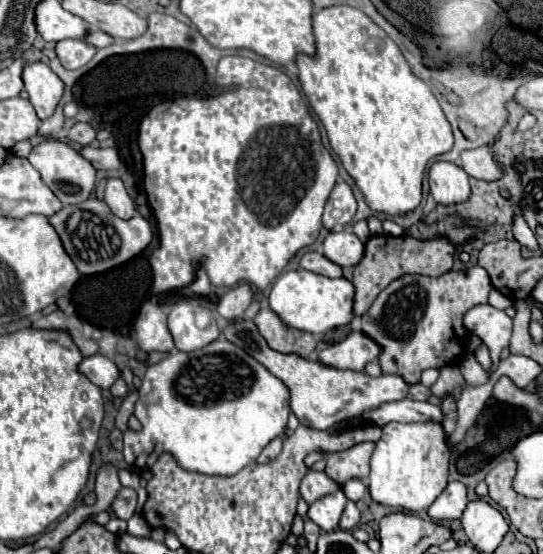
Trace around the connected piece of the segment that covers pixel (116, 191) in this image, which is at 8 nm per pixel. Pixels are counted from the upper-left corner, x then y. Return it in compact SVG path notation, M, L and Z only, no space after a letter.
M110 178L108 184L106 184L106 196L104 196L104 202L110 206L112 214L122 218L122 220L128 220L136 214L136 208L134 208L134 202L130 200L122 180L118 178Z

